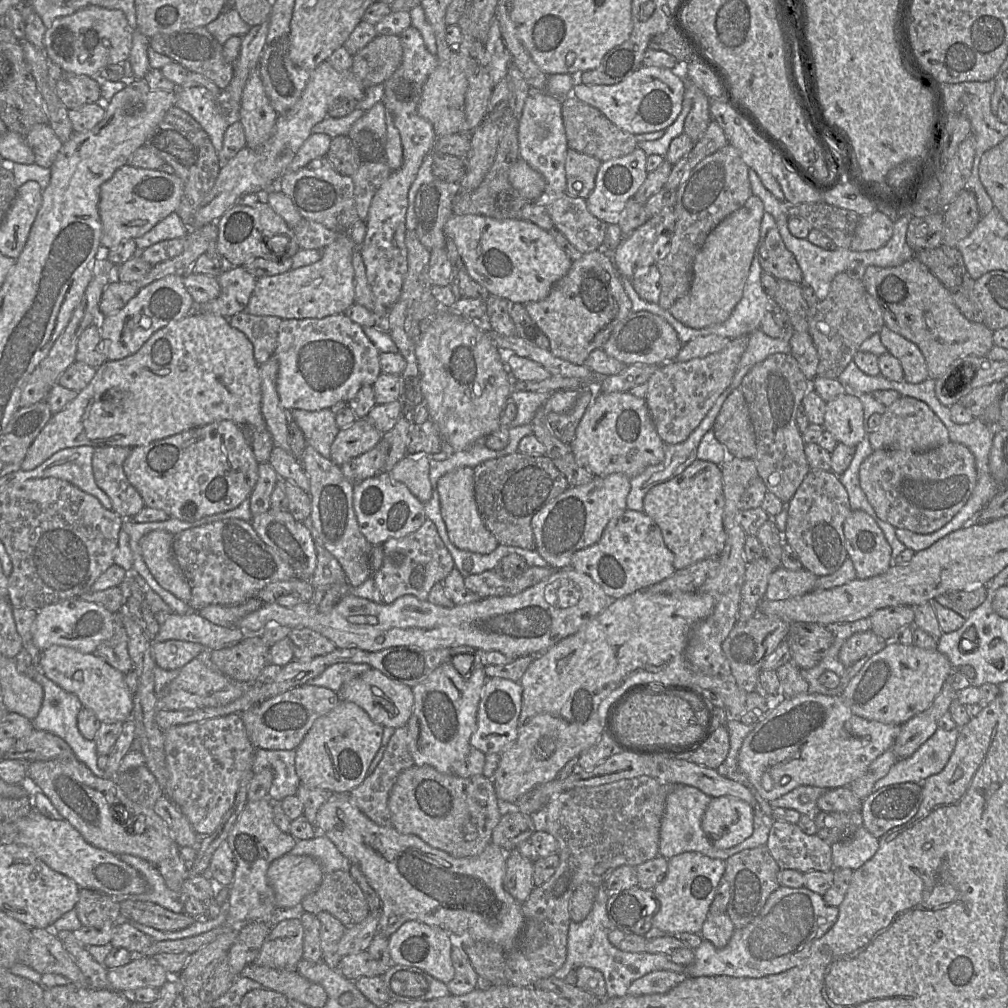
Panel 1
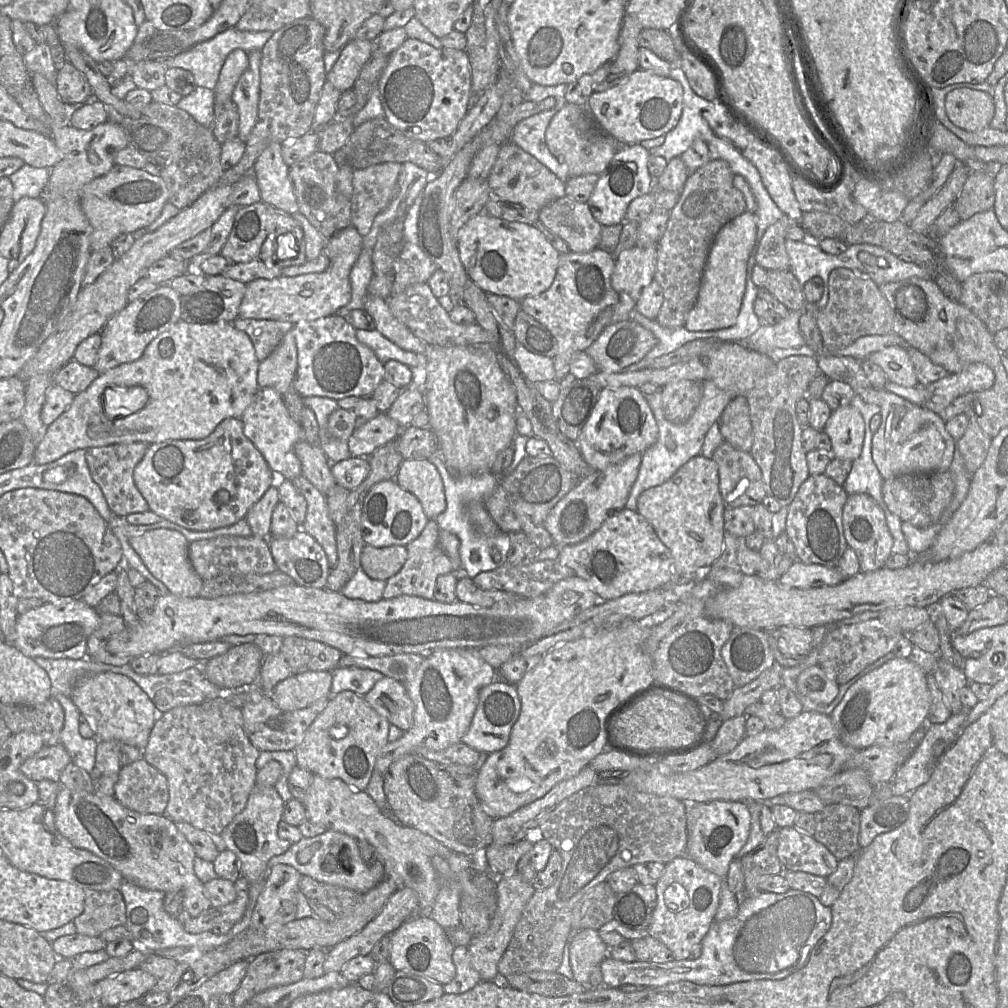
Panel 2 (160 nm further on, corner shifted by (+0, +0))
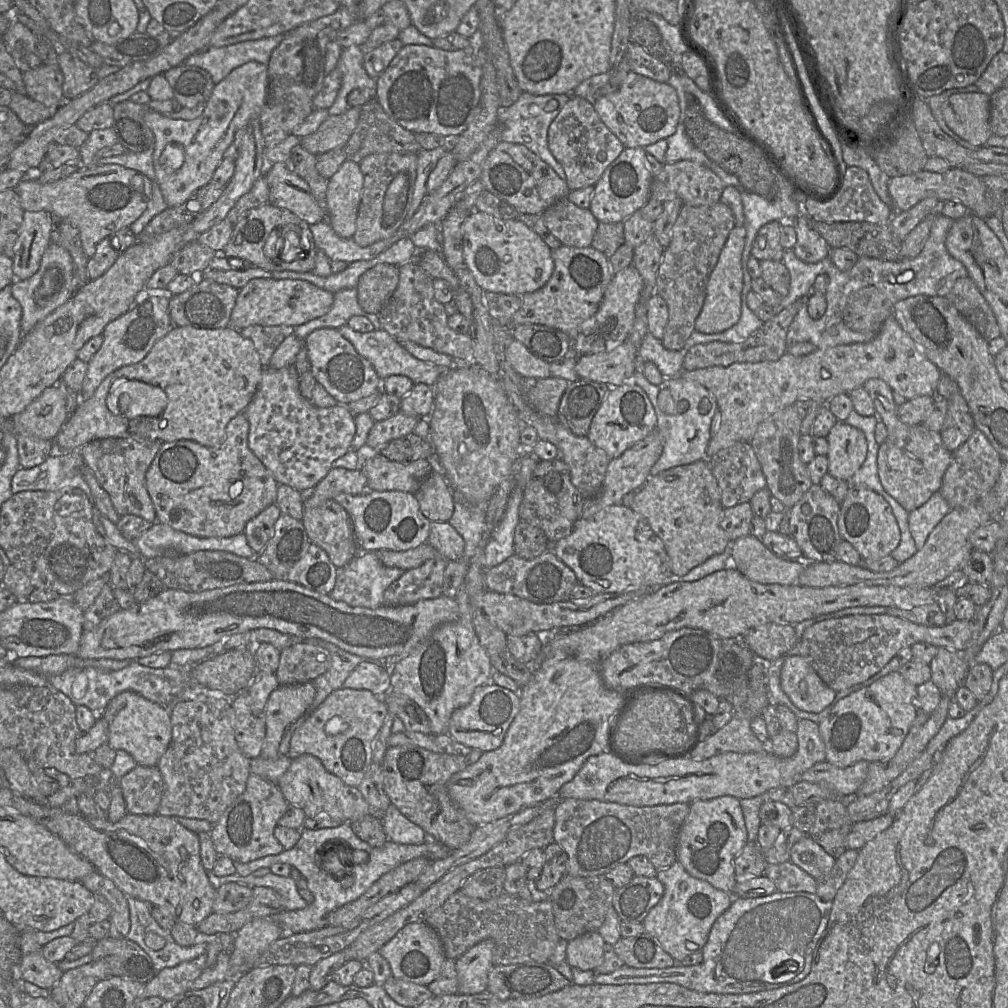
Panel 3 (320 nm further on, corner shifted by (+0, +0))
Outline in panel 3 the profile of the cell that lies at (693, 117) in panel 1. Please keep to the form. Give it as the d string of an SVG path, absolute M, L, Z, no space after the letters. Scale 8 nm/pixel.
M681 160L673 164L663 164L661 171L652 179L649 199L664 203L676 197L683 201L684 205L703 206L712 205L720 201L725 185L723 181L709 168L691 160Z

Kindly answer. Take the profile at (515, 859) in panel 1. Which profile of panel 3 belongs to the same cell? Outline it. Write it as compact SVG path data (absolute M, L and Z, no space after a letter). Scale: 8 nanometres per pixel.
M486 939L456 960L458 994L474 995L487 990L488 974L494 966L495 943Z

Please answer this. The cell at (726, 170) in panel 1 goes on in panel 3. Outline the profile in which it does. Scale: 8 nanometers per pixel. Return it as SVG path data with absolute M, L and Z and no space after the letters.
M721 201L712 205L682 206L672 227L670 243L663 252L656 279L655 292L666 301L668 306L668 322L662 339L662 344L667 350L682 349L687 339L695 331L695 321L705 301L710 274L718 262L729 233L735 226L735 217L731 208Z

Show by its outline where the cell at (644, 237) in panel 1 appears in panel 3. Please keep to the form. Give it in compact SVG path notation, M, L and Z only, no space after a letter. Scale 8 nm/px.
M633 264L615 273L596 313L579 328L572 343L572 353L576 356L602 353L628 340L642 289L643 280Z

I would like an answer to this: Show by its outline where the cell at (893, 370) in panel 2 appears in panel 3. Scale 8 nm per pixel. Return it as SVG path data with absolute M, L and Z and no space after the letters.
M891 315L882 324L875 338L867 343L839 345L817 349L812 354L794 357L785 353L779 360L759 363L734 363L727 367L713 366L693 371L683 371L680 377L696 382L705 387L716 399L721 413L719 431L711 438L707 447L707 459L724 448L736 443L751 443L758 426L778 411L793 406L799 400L811 400L827 403L838 394L849 394L872 378L886 382L893 391L911 400L919 396L934 396L942 372L933 364L916 345L913 339L901 328Z

